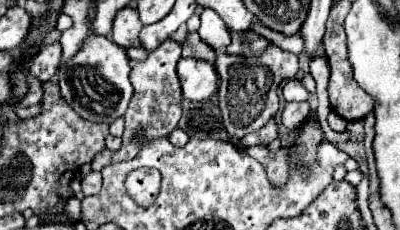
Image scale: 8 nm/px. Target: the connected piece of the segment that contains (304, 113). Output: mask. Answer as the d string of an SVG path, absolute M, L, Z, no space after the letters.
M286 103L282 111L282 123L290 131L296 131L304 125L304 119L310 117L310 105L308 103Z

